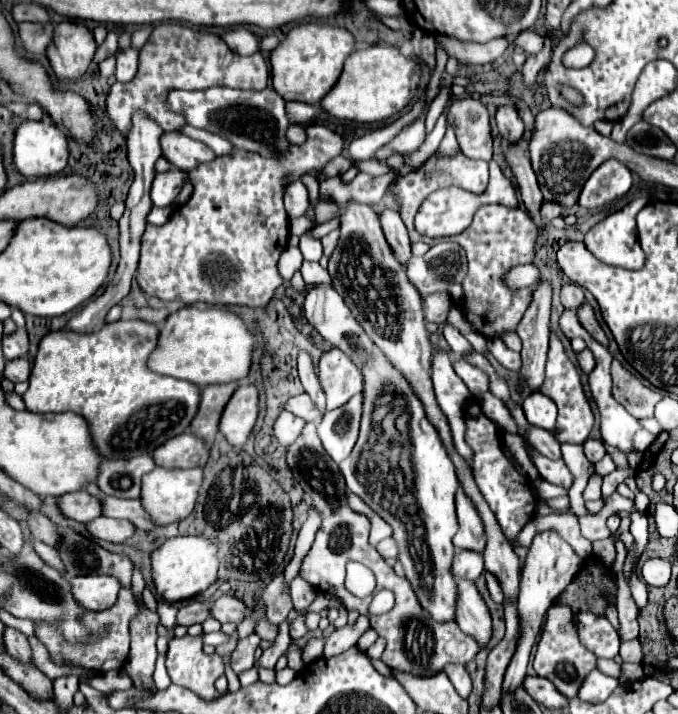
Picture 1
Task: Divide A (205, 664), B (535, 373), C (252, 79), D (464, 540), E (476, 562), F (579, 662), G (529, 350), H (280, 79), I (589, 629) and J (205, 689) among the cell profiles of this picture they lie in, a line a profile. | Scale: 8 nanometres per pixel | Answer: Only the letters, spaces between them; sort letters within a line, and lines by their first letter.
A J
B G
C
D
E
F
H
I

